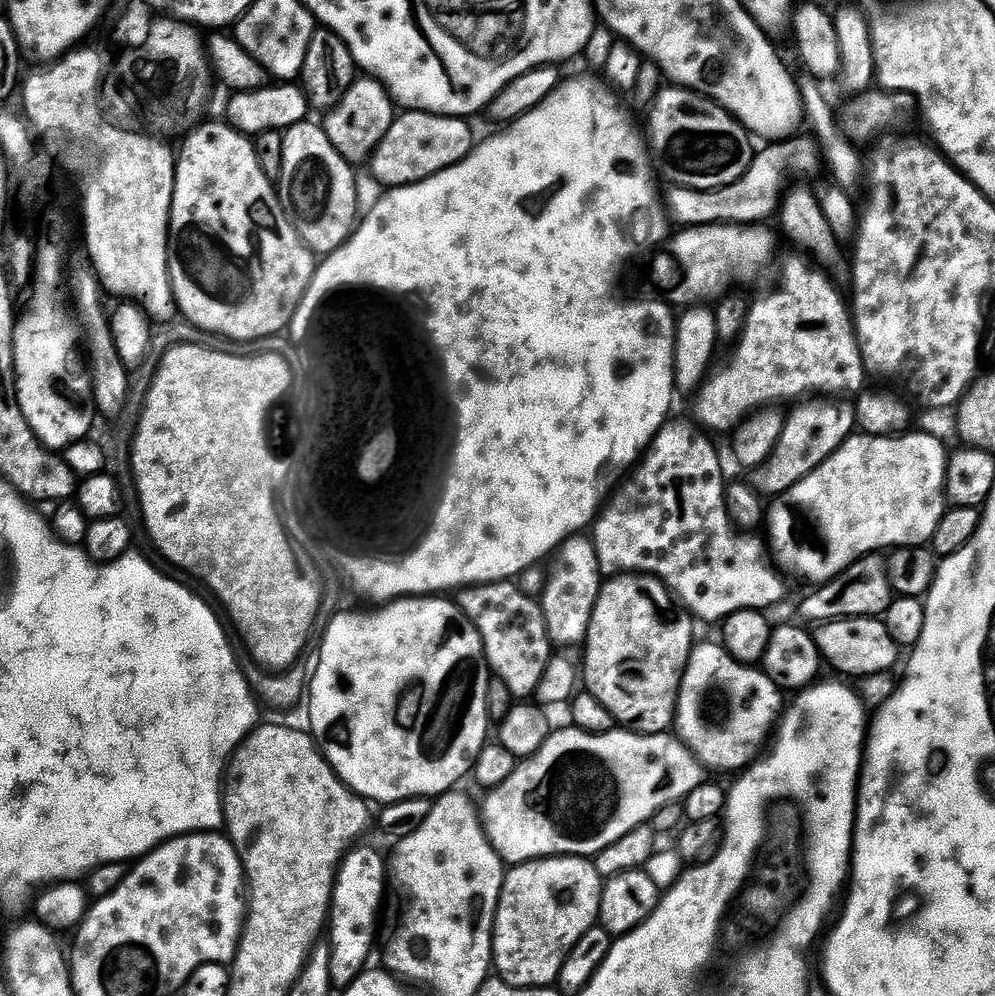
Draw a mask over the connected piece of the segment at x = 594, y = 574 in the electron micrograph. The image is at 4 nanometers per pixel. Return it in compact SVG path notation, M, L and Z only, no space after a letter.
M577 534L560 545L555 553L556 565L552 573L547 573L544 581L544 591L538 603L544 612L546 630L553 645L560 650L583 645L588 639L590 618L594 614L594 606L600 597L602 587L602 573L595 543L587 540L587 535Z

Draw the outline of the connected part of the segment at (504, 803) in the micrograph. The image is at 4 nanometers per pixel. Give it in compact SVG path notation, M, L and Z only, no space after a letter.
M576 727L576 742L580 742L580 746L588 746L602 758L612 760L616 768L614 772L622 786L622 804L614 822L596 840L588 844L574 844L554 834L554 830L550 828L550 824L546 824L544 818L538 818L534 812L530 812L528 806L524 806L522 794L516 796L510 794L510 788L498 786L485 795L488 797L485 798L484 804L482 800L482 819L484 832L505 865L515 866L528 860L542 860L550 856L595 858L599 852L606 850L606 846L618 842L622 834L630 834L630 830L645 827L652 816L662 810L662 806L680 804L684 797L690 794L690 790L698 790L698 786L706 782L704 765L684 745L683 740L672 734L641 736L639 732L631 730L613 730L590 732L590 738L586 738L586 732Z

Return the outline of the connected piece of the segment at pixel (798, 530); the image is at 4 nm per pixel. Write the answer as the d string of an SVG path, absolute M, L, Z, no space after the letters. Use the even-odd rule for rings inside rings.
M912 430L907 434L894 436L869 436L867 434L849 436L838 451L830 458L826 458L826 462L822 462L822 466L818 466L813 472L806 474L806 478L802 478L802 482L798 482L790 490L786 490L780 496L775 497L767 505L766 529L768 528L768 536L766 535L766 544L770 549L770 556L775 567L781 573L787 574L789 572L796 580L805 580L806 583L812 584L808 586L823 586L833 580L834 577L842 575L855 560L860 560L864 556L883 553L885 551L883 548L895 550L897 548L919 548L931 545L934 530L938 530L938 522L942 522L946 511L944 483L946 482L949 455L949 449L944 449L943 442L928 432Z

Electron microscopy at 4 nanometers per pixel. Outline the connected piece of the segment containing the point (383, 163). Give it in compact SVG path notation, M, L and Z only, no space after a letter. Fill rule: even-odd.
M404 110L392 121L386 138L372 153L370 165L372 164L372 176L380 184L385 184L385 189L404 188L407 184L417 184L458 162L462 162L472 153L474 139L472 140L472 128L467 119L458 116L439 116L433 112L414 112Z

